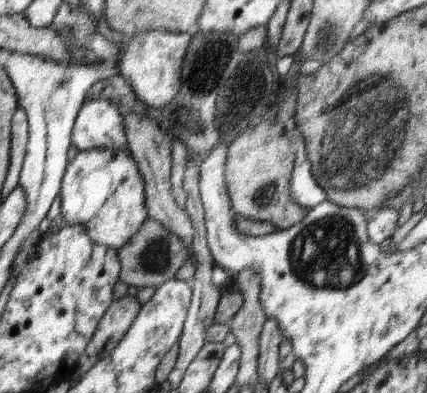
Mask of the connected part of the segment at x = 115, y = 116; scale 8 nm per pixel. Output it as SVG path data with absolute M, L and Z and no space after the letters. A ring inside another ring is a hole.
M88 100L82 104L72 128L73 146L81 150L94 148L128 148L123 114L110 100Z

